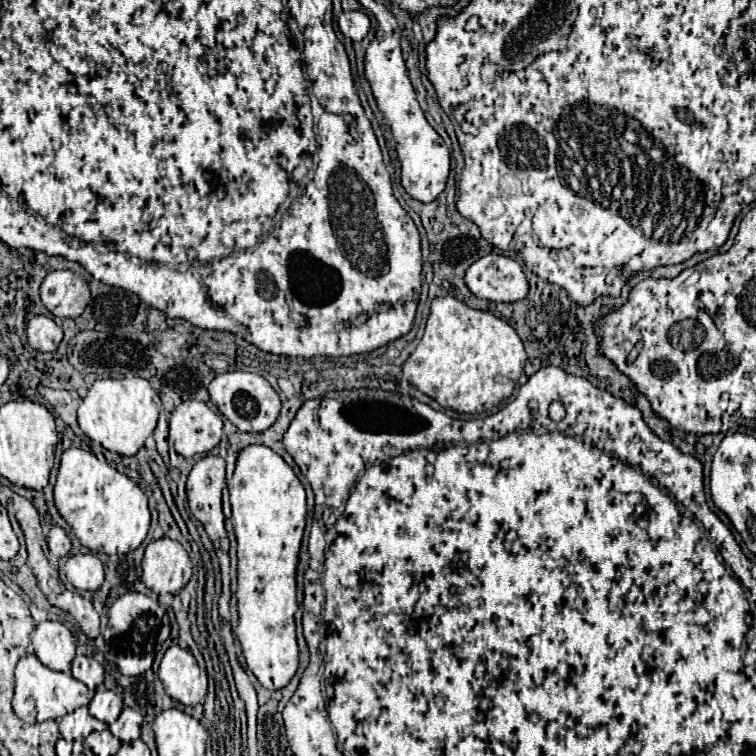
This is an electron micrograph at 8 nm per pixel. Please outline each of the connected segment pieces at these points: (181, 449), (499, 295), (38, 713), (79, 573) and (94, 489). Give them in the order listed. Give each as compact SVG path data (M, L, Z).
M186 400L170 418L168 442L180 456L198 456L214 446L222 438L222 420L204 402Z
M486 254L466 270L466 286L476 298L492 302L516 302L528 294L522 266L500 254Z
M34 654L24 656L16 666L16 690L12 698L12 708L18 718L24 722L44 722L44 720L60 720L64 714L88 706L92 700L92 690L88 690L80 680L76 680L72 674L54 672L46 668Z
M76 554L70 556L64 566L66 578L78 590L98 590L104 582L104 566L98 556L94 554Z
M82 448L62 452L54 502L82 546L104 554L126 554L142 544L150 526L146 494L128 476Z

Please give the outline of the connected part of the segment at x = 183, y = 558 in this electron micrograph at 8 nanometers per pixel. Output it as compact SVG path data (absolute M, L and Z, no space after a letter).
M170 538L152 540L142 558L142 582L154 594L178 594L192 576L192 562L184 546Z

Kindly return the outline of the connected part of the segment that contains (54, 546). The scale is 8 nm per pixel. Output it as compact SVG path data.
M54 526L48 534L48 548L54 556L68 556L70 552L70 538L68 534L64 532L64 528L60 526Z

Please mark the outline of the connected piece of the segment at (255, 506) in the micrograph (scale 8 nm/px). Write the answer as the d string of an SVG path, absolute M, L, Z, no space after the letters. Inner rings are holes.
M252 444L240 450L236 460L234 476L228 484L232 510L232 524L237 539L237 583L238 626L236 636L240 640L248 668L254 672L258 682L268 690L284 688L298 670L298 644L294 612L296 602L296 564L300 540L306 524L306 492L294 470L278 456L272 448Z

